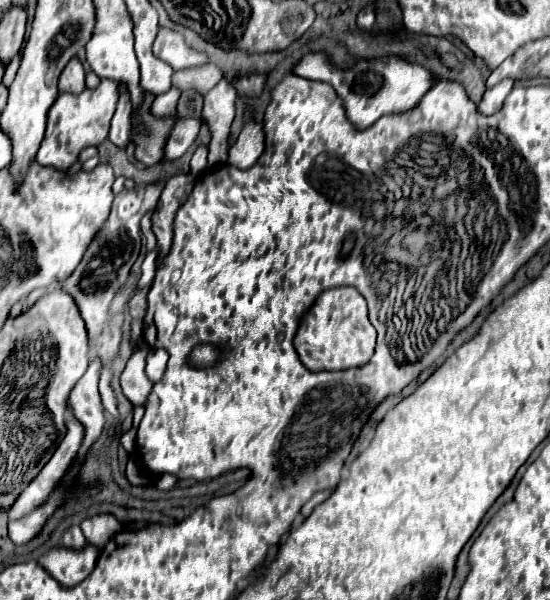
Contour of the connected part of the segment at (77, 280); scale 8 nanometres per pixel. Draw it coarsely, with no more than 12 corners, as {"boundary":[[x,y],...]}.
{"boundary":[[164,182],[122,190],[62,284],[102,362],[100,394],[122,324],[108,314],[142,248],[140,220]]}

